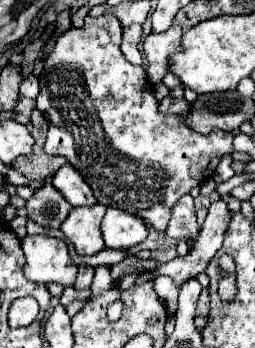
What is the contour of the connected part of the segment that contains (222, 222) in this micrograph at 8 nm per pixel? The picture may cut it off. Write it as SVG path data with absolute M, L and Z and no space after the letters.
M215 201L209 207L209 215L201 227L201 233L193 245L193 249L185 257L177 257L153 272L147 272L137 277L135 284L143 284L154 280L159 275L169 275L177 285L187 279L197 277L205 271L209 261L223 245L225 231L229 227L229 215L233 215L225 201Z

